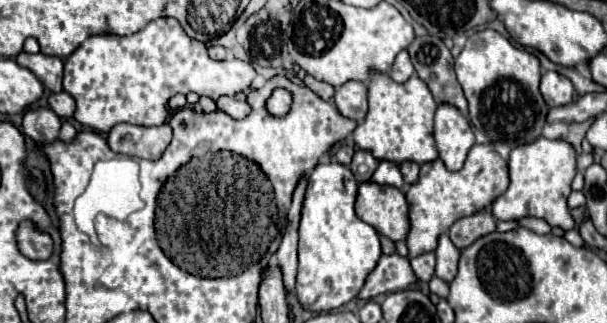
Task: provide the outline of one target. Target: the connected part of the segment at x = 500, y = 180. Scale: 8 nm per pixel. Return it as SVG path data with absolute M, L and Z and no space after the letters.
M473 145L473 149L465 159L463 169L455 173L447 171L441 159L429 165L421 165L421 177L417 185L411 185L405 195L409 203L409 219L411 219L411 231L407 235L409 259L427 251L435 251L439 237L447 233L457 219L471 217L491 207L493 201L499 195L503 195L507 187L509 187L507 163L497 155L493 145Z

